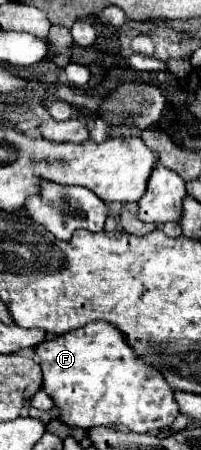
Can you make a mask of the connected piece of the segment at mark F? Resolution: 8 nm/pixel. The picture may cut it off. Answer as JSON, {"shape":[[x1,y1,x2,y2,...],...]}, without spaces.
{"shape":[[95,321,75,331,67,331,67,335,43,341,39,343,39,347,35,347,35,353,39,355,43,369,43,391,53,399,53,405,59,409,57,421,65,423,67,427,81,429,91,429,95,425,125,425,135,433,149,433,153,429,169,427,173,419,179,415,179,407,173,399,171,387,157,369,143,361,137,361,133,351,123,341,123,335,115,329,117,327,113,327,111,323]]}

